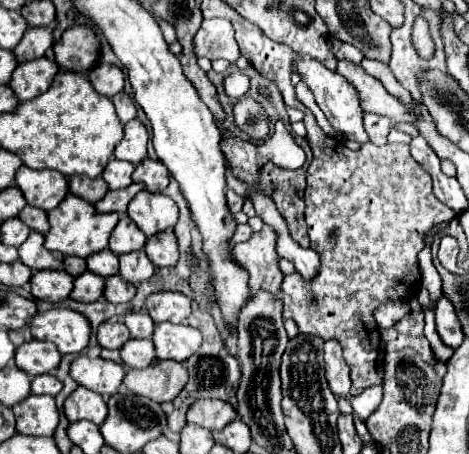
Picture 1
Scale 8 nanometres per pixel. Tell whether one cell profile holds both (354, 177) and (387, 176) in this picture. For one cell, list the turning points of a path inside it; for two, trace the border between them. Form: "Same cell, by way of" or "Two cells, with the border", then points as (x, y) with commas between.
Same cell, by way of (364, 175)

